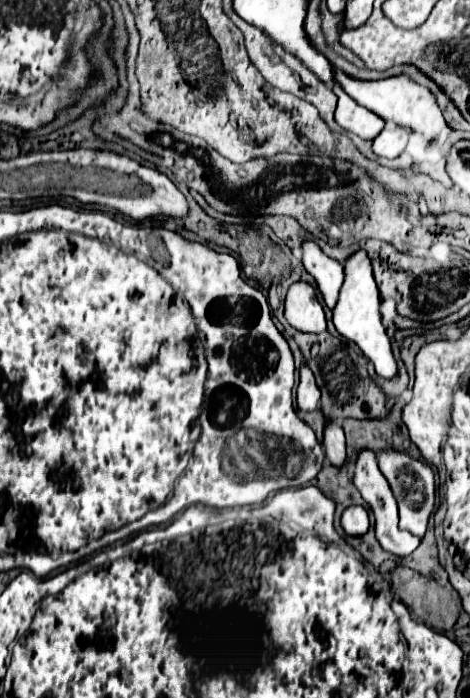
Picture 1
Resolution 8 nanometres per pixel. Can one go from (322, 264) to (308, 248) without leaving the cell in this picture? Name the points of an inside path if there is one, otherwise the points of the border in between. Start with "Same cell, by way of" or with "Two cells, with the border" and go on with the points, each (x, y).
Same cell, by way of (315, 256)

